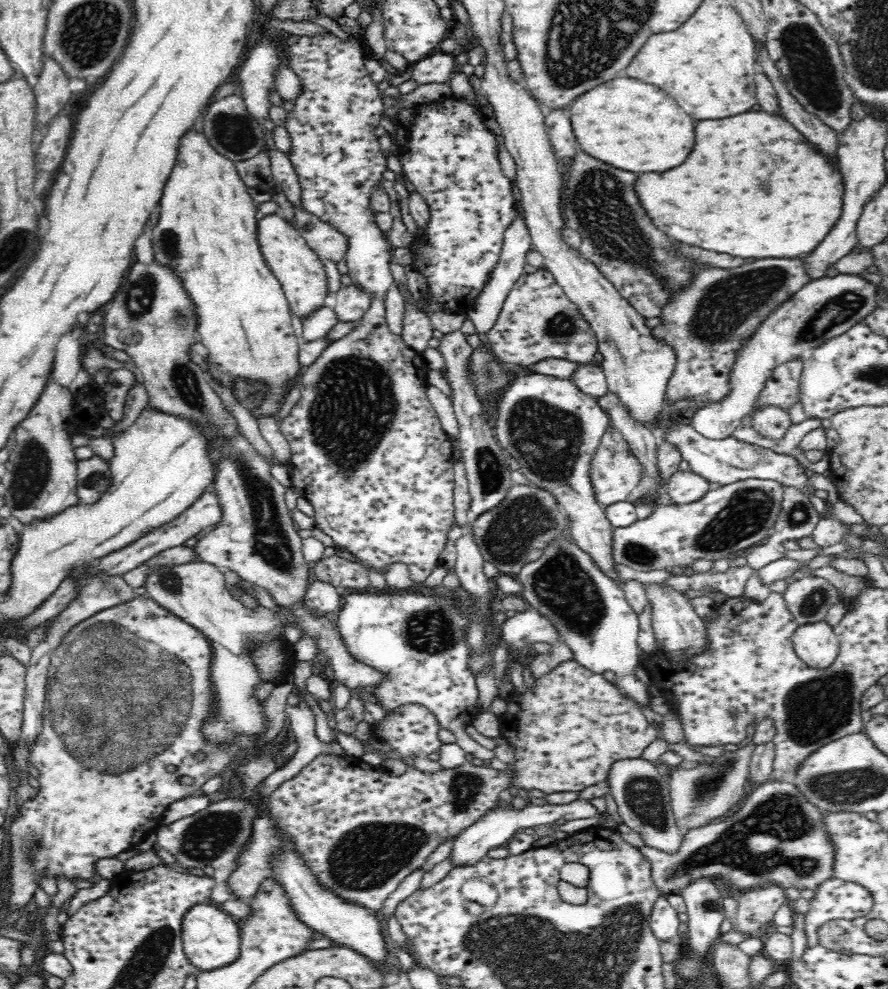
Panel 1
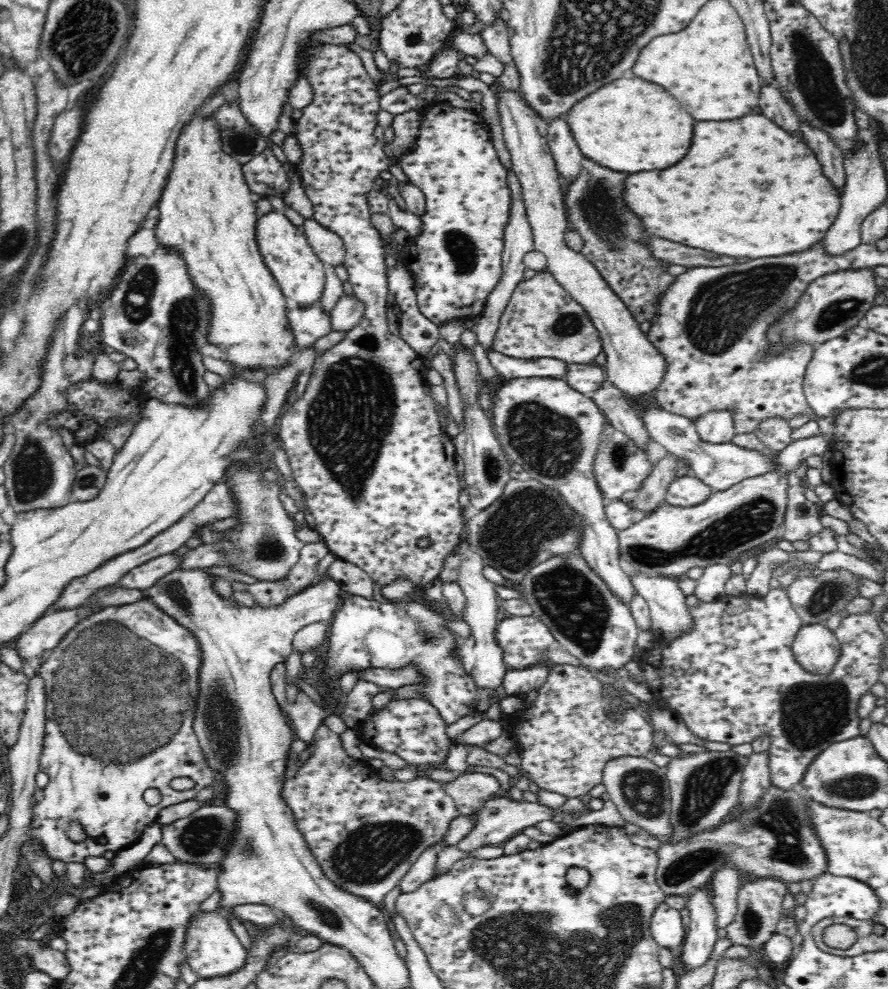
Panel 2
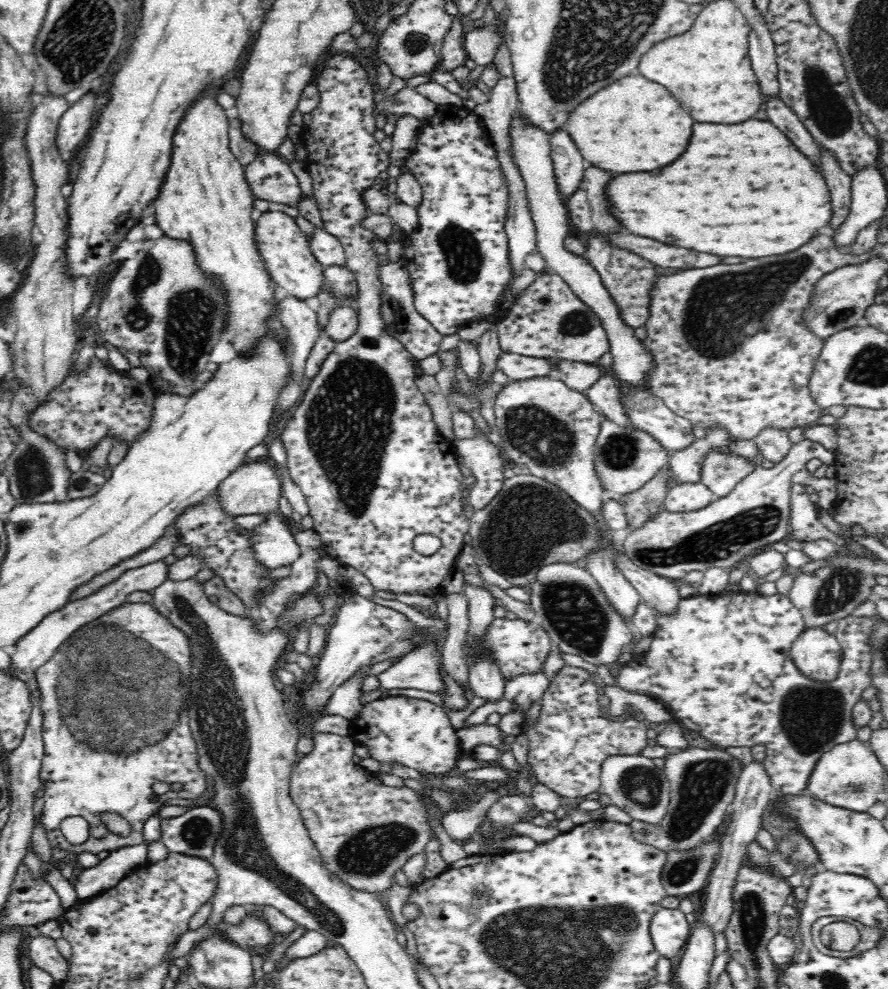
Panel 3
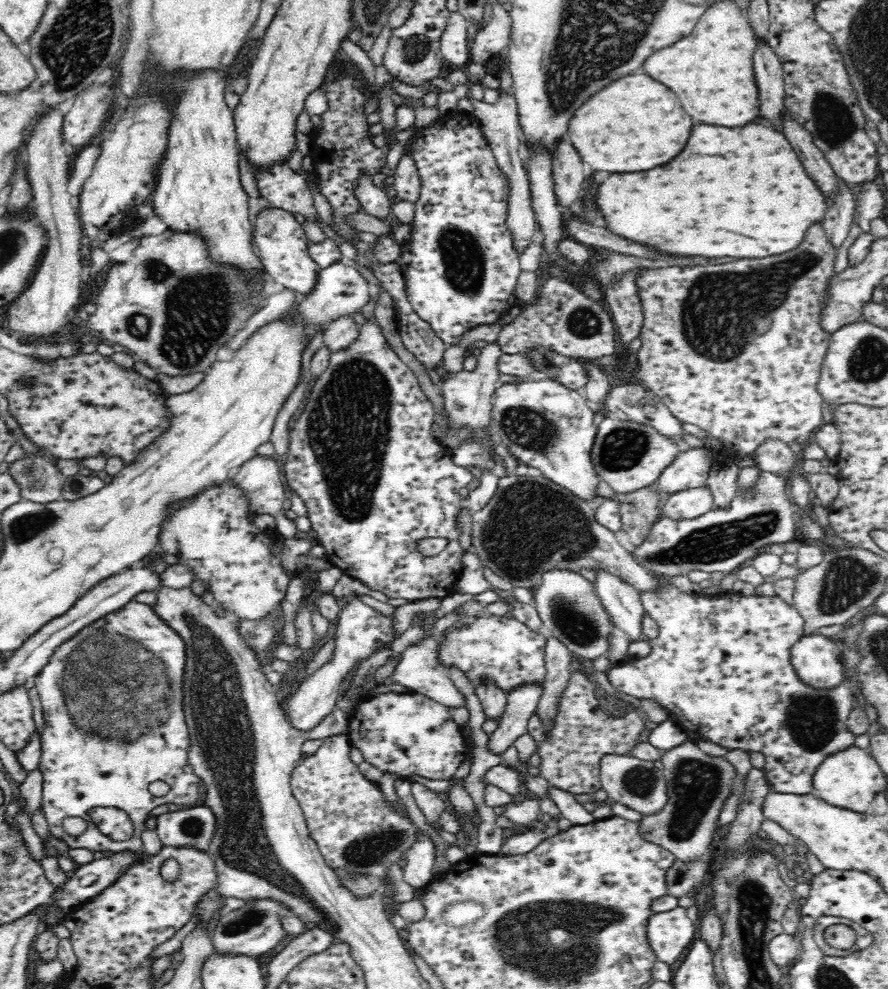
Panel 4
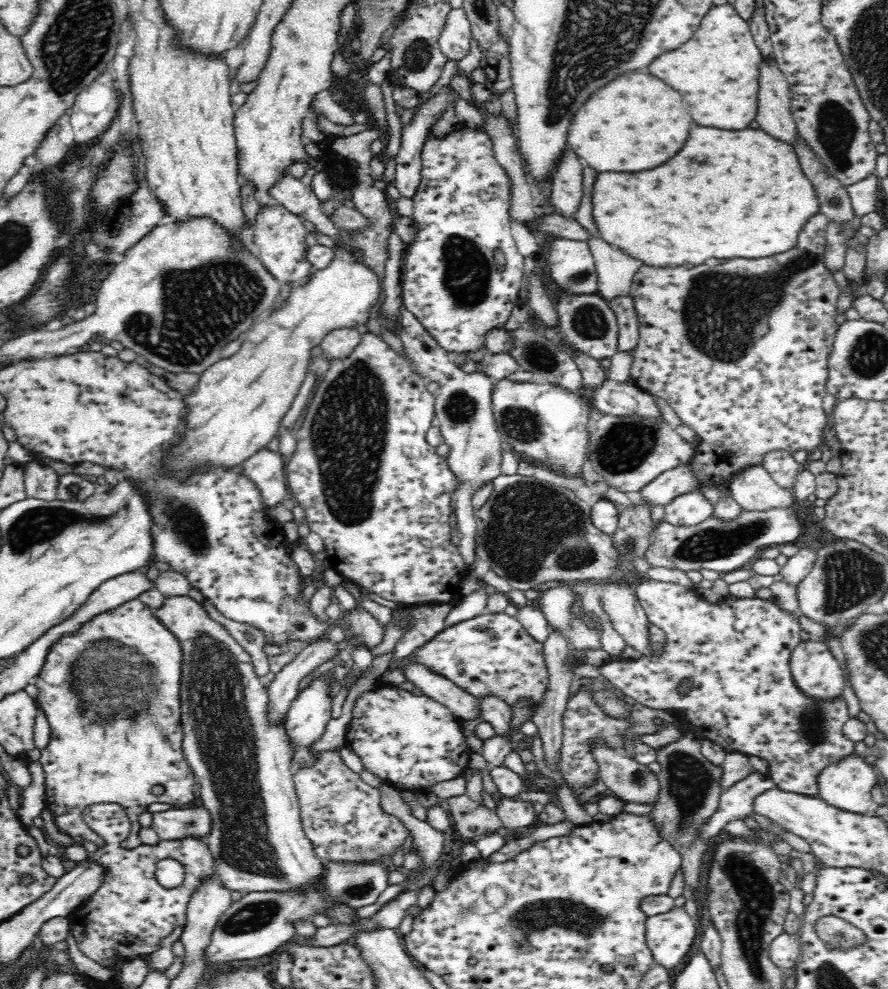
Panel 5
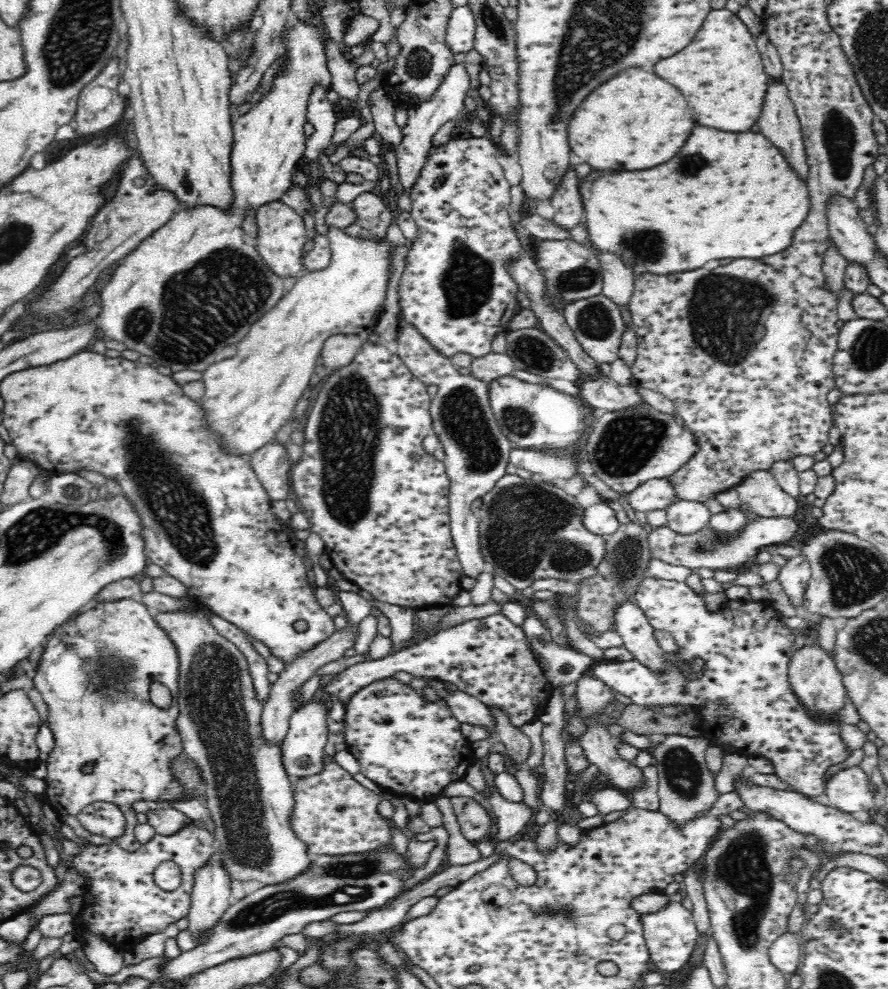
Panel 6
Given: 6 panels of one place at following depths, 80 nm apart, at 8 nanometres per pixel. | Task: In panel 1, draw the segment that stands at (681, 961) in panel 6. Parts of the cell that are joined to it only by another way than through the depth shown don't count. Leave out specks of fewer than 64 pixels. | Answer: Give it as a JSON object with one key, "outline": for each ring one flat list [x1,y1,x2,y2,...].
{"outline":[[666,894,654,901,649,916,649,923,652,932,658,940,671,941,678,936,678,928,680,928,680,920,675,908,672,908,670,902,666,898]]}

